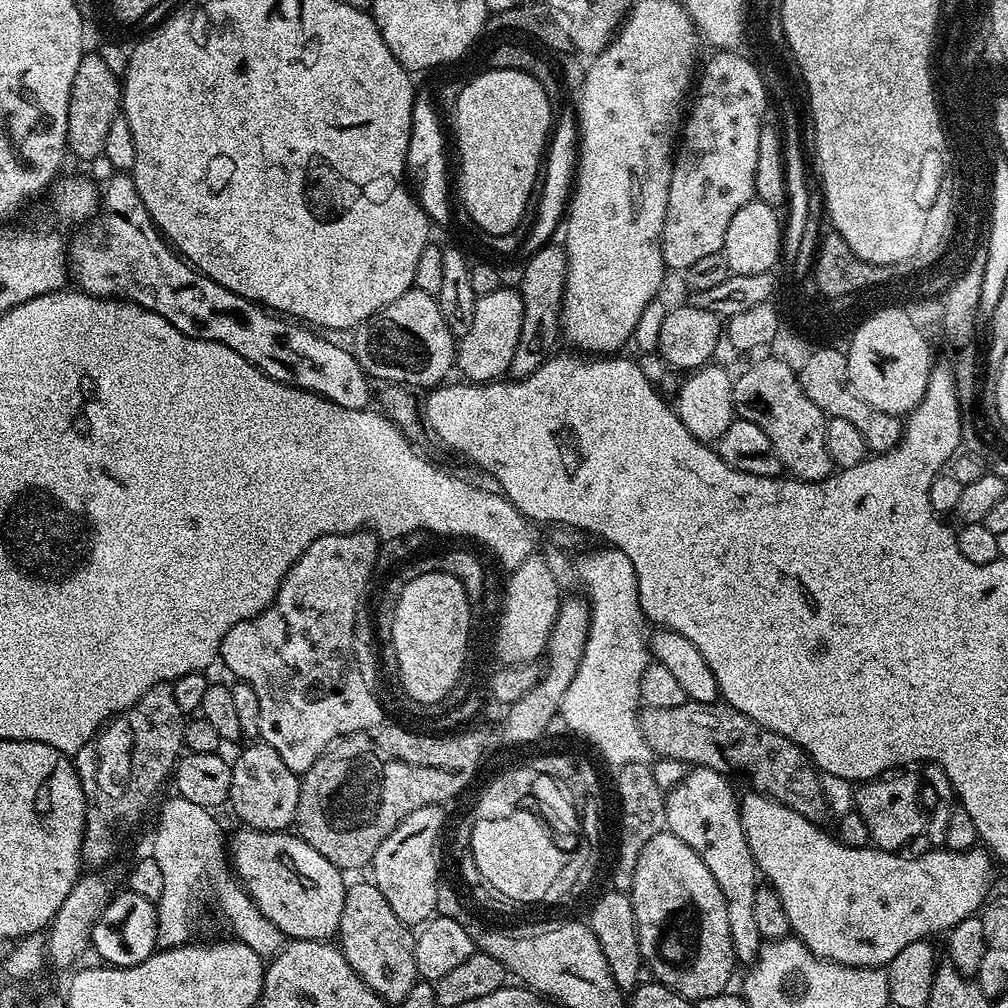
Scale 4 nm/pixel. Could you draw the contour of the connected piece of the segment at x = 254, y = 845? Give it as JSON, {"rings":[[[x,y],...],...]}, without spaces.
{"rings":[[[241,827],[240,833],[230,840],[230,868],[235,879],[239,880],[250,898],[256,901],[258,910],[278,926],[285,937],[293,940],[326,940],[331,941],[339,933],[342,922],[342,906],[346,902],[345,873],[334,866],[314,846],[300,839],[291,831],[259,832],[253,828]]]}

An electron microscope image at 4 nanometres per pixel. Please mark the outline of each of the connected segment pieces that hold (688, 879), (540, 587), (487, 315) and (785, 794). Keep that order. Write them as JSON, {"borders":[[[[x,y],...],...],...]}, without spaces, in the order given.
{"borders":[[[[662,831],[642,846],[630,895],[640,954],[643,963],[650,966],[653,977],[693,1002],[721,995],[727,989],[724,987],[732,976],[732,967],[737,967],[738,961],[732,948],[730,921],[726,918],[726,898],[722,898],[722,890],[718,890],[718,882],[714,882],[714,874],[710,874],[706,862],[702,862],[702,858],[698,858],[698,854],[694,854],[682,838],[670,831]]],[[[540,554],[528,556],[522,566],[511,569],[509,576],[512,577],[504,588],[504,605],[496,620],[496,637],[492,640],[492,648],[501,665],[532,664],[539,656],[541,659],[545,655],[550,630],[560,609],[562,589]]],[[[501,286],[494,294],[476,297],[474,306],[474,322],[470,322],[470,330],[459,337],[456,350],[455,367],[465,381],[474,384],[495,382],[512,367],[514,350],[518,346],[518,338],[522,334],[522,298],[515,287]]],[[[687,699],[682,706],[670,706],[670,710],[644,706],[639,709],[639,721],[653,757],[680,760],[688,766],[719,769],[721,756],[734,771],[748,776],[752,783],[749,784],[751,791],[778,801],[802,814],[802,818],[821,826],[827,825],[828,804],[820,785],[821,773],[814,767],[808,753],[790,742],[790,738],[771,732],[723,702],[703,704]]]]}

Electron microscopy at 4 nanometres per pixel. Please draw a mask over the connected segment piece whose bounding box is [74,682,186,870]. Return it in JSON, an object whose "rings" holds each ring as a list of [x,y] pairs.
{"rings":[[[161,682],[150,686],[134,706],[113,716],[95,738],[75,752],[76,773],[86,802],[80,858],[89,869],[103,869],[107,860],[115,858],[120,843],[147,814],[160,787],[167,780],[169,783],[176,761],[185,751],[185,723],[186,713],[178,708],[171,683]]]}

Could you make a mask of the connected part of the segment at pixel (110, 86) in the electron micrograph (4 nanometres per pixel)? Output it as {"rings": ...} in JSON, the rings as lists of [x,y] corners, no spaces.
{"rings":[[[85,51],[74,74],[68,103],[68,152],[80,160],[92,160],[103,153],[110,122],[122,112],[122,80],[106,66],[99,51]]]}

